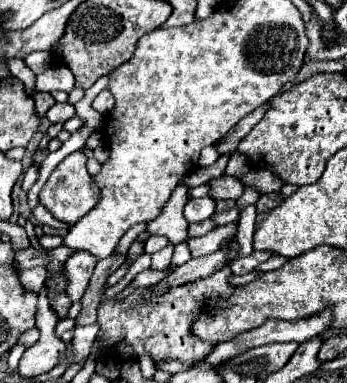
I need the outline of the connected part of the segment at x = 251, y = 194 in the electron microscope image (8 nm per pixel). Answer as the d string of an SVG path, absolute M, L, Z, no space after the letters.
M246 188L244 196L242 196L242 198L236 202L236 208L238 208L238 210L244 210L246 206L256 204L256 202L258 202L258 198L260 198L260 194L258 194L258 192L254 192L252 188Z

